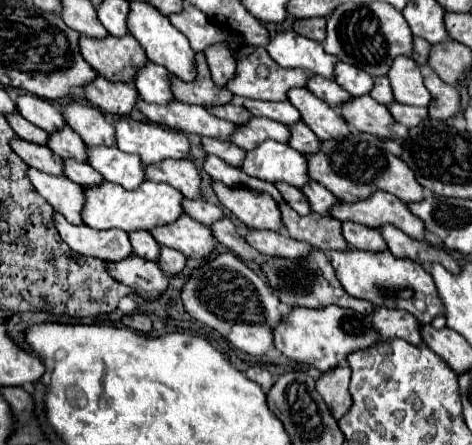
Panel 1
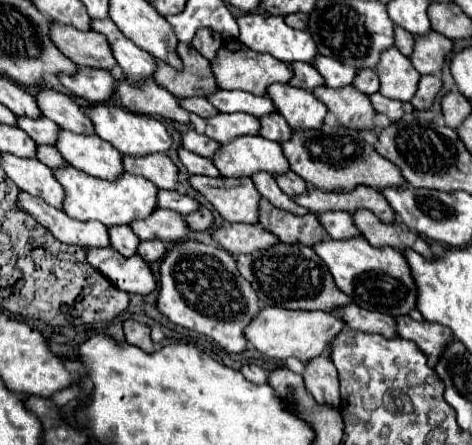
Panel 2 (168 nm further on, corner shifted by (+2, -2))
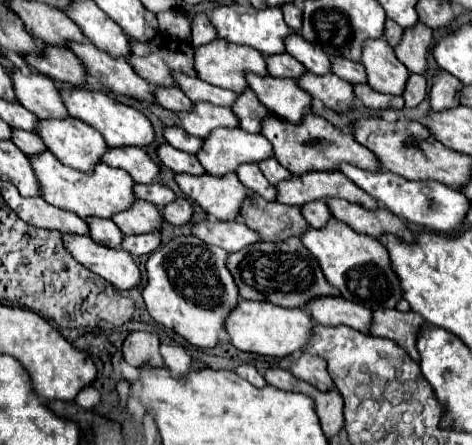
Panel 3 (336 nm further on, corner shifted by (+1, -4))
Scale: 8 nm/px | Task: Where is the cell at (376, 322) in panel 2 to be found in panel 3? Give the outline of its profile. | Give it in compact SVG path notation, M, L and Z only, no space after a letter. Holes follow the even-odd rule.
M343 297L315 299L307 305L307 309L319 325L347 325L361 333L367 333L373 323L373 313L367 307L351 303Z

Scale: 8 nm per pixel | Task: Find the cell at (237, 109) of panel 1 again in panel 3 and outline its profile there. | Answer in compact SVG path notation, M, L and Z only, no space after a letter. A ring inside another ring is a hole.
M155 87L155 101L171 111L177 113L185 113L193 109L191 99L187 99L187 95L183 95L183 91L179 87Z

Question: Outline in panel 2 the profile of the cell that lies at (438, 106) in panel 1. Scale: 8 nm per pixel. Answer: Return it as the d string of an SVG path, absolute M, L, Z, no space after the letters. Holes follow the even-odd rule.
M422 75L420 77L420 83L418 83L418 91L416 95L412 97L412 105L414 109L428 109L436 97L436 93L440 91L442 87L442 81L434 75Z

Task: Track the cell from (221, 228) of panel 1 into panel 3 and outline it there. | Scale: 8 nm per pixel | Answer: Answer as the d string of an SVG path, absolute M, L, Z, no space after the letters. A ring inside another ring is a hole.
M179 197L171 205L163 207L163 219L167 219L167 223L171 223L171 225L187 225L187 223L191 223L193 215L195 215L193 205L185 197Z

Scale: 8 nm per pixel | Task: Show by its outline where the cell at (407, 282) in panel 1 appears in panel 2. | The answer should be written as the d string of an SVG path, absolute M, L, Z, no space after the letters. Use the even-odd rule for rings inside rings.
M350 237L342 241L322 239L312 249L328 265L336 287L344 291L358 307L382 311L392 317L406 315L414 309L416 285L410 275L410 267L400 251L392 247L372 247L364 237Z

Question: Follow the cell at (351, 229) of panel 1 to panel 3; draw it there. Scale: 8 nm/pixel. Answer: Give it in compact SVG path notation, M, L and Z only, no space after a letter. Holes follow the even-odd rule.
M311 201L301 207L301 213L307 219L307 223L315 229L323 229L333 219L331 209L327 207L325 201Z

